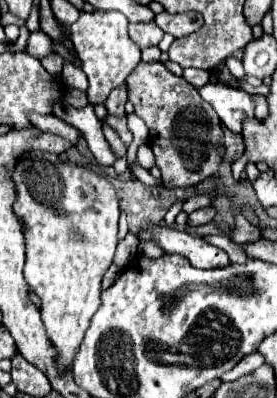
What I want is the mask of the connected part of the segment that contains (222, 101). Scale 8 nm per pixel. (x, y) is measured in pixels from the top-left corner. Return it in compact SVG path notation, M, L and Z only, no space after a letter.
M205 84L203 88L199 88L199 94L203 100L207 100L213 106L221 122L231 132L239 134L243 128L243 122L253 116L255 102L251 94L243 90L229 88L225 84Z

